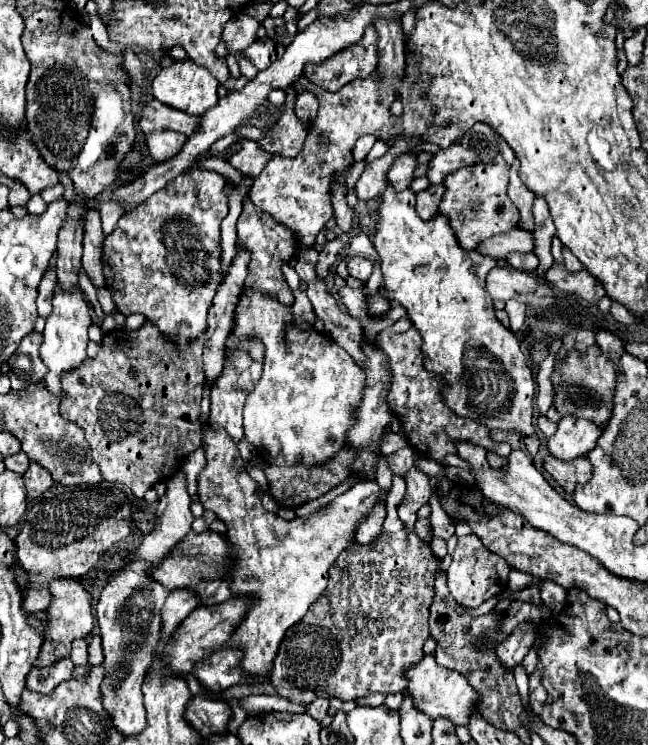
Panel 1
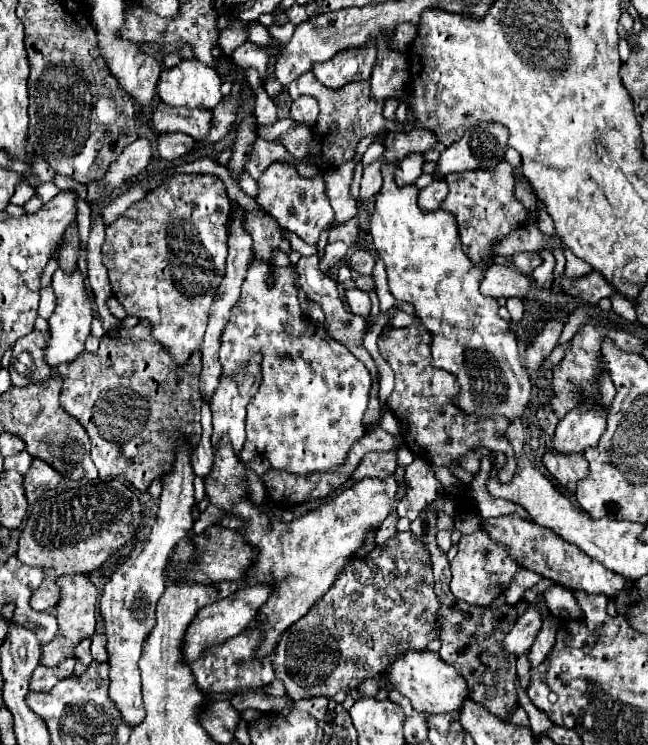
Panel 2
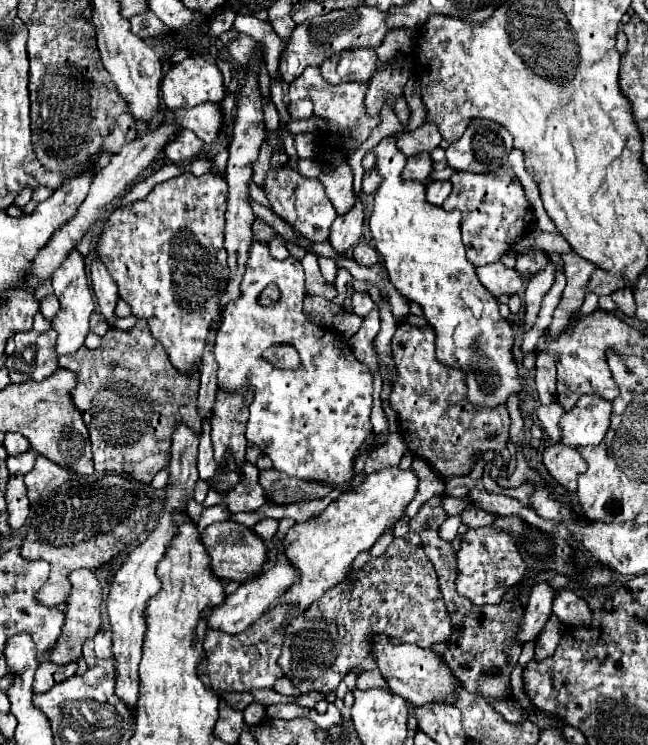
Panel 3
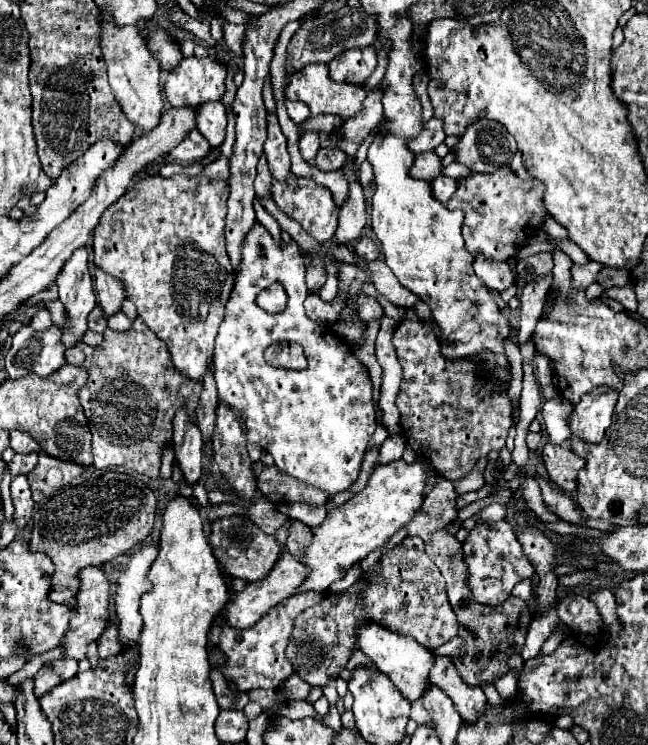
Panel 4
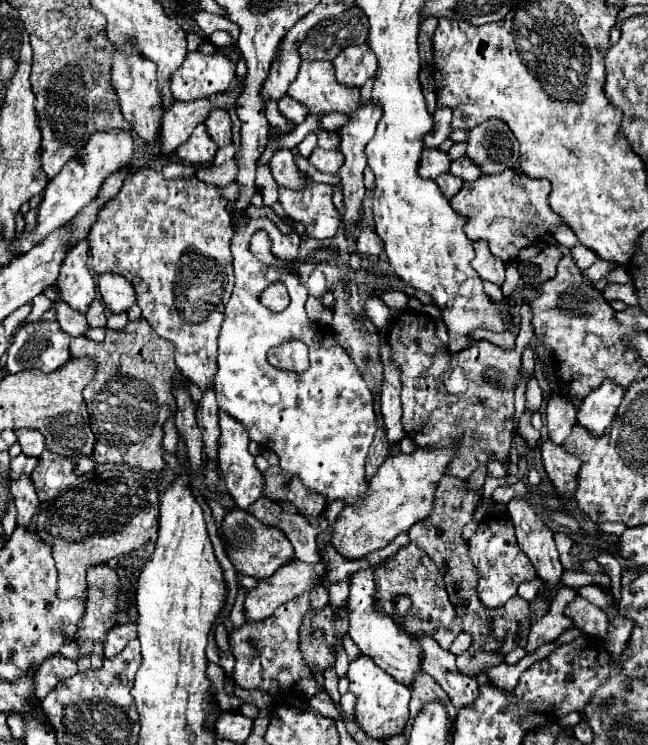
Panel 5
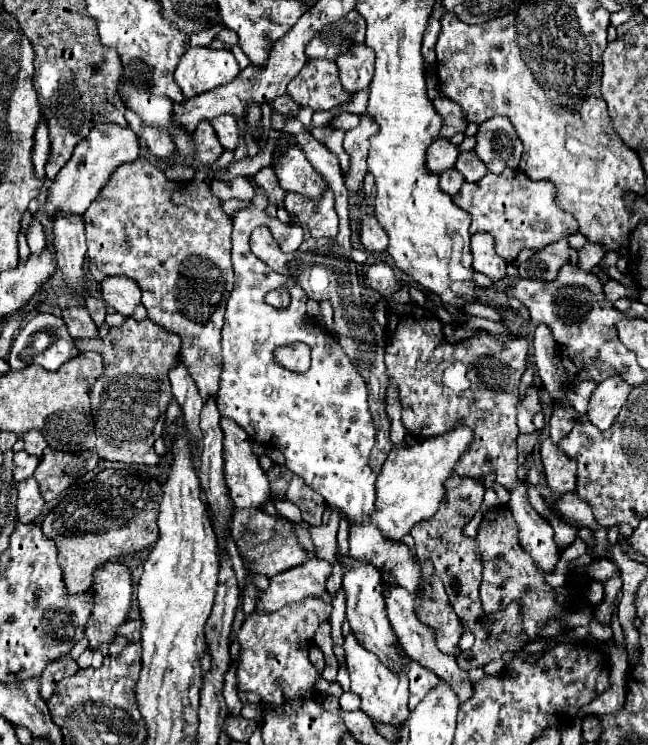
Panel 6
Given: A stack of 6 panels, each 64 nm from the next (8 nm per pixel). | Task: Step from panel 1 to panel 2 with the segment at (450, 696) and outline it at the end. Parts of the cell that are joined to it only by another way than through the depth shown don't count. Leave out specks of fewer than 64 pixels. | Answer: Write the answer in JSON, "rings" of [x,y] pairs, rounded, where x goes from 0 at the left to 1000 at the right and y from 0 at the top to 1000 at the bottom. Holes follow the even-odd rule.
{"rings":[[[633,872],[617,878],[611,889],[602,891],[596,910],[620,934],[636,942],[642,956],[701,956],[710,953],[710,945],[725,934],[722,921],[716,910],[704,902],[704,897],[698,897],[698,891],[688,891],[676,875],[664,872]]]}

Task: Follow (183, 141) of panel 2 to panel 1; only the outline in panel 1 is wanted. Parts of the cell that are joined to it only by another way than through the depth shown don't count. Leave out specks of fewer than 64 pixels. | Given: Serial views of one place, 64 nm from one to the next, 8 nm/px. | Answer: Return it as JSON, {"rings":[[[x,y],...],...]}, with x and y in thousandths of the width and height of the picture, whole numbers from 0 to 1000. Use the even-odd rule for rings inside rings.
{"rings":[[[241,177],[241,180],[225,180],[225,196],[231,201],[231,209],[238,215],[262,215],[269,212],[281,196],[287,193],[290,183],[278,177]]]}

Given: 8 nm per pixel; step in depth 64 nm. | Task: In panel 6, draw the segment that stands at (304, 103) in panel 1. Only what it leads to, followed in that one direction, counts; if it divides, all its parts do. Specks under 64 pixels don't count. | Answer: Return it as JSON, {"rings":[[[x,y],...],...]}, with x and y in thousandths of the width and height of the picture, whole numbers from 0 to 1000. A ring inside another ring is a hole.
{"rings":[[[438,126],[438,129],[429,129],[429,132],[420,137],[420,145],[423,145],[426,150],[438,153],[438,150],[451,150],[451,145],[457,145],[457,150],[460,150],[463,142],[460,142],[444,126]]]}

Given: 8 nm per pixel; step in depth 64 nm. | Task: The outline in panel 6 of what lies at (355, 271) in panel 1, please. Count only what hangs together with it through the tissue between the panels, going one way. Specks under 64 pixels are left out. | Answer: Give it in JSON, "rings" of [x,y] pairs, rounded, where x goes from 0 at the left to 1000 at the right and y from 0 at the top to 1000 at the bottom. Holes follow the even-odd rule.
{"rings":[[[574,285],[559,290],[559,301],[556,301],[556,322],[562,328],[562,333],[568,336],[580,336],[590,338],[599,333],[599,317],[593,314],[596,309],[583,301],[580,290]]]}

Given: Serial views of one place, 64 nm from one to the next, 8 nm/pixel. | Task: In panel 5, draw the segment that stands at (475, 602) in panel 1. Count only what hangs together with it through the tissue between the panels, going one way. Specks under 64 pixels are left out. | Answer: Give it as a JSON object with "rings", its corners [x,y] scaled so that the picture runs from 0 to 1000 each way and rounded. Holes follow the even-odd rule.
{"rings":[[[756,690],[747,695],[735,711],[735,717],[722,725],[725,746],[738,765],[738,800],[750,816],[769,816],[784,808],[784,803],[799,797],[799,787],[806,781],[824,779],[827,765],[818,752],[809,749],[809,741],[799,736],[793,706],[784,690]]]}

